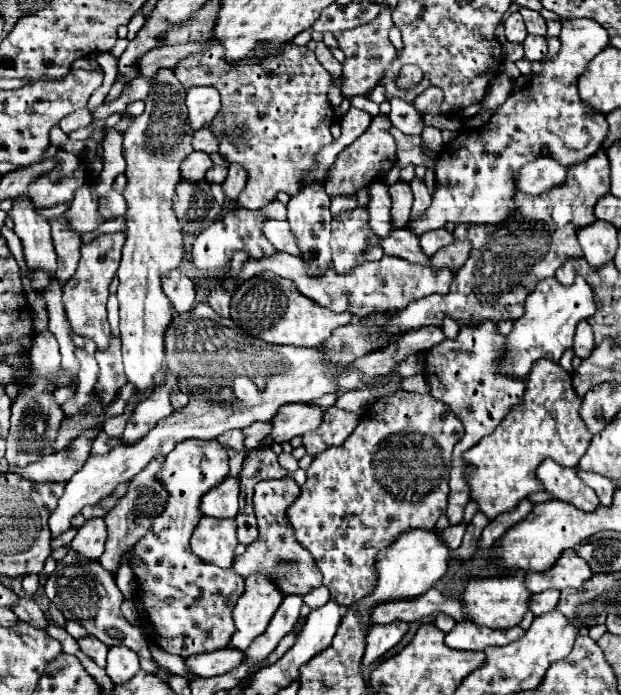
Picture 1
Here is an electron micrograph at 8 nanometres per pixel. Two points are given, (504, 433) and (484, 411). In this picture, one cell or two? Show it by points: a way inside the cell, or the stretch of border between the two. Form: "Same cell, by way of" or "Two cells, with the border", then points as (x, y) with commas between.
Two cells, with the border (477, 444), (481, 441), (481, 438), (491, 434), (501, 423), (501, 420), (510, 412), (510, 409), (516, 405)

